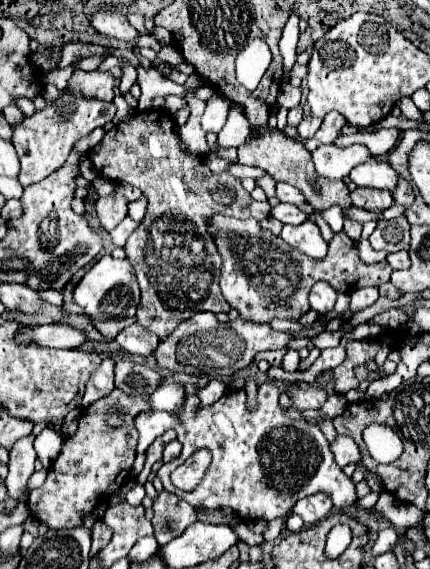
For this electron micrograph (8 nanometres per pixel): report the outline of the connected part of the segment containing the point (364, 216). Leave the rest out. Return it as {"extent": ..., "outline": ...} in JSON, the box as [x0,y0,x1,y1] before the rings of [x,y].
{"extent":[344,208,378,222],"outline":[[[350,208],[344,216],[350,216],[352,220],[360,220],[360,222],[368,222],[368,220],[376,220],[378,218],[378,214],[362,210],[362,208]]]}

